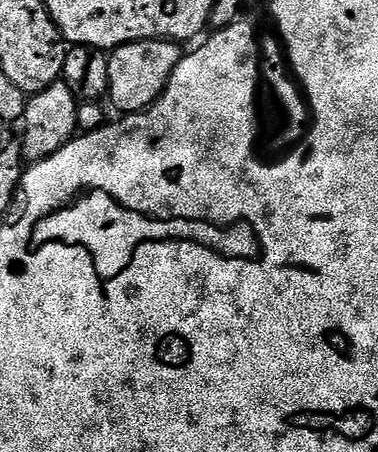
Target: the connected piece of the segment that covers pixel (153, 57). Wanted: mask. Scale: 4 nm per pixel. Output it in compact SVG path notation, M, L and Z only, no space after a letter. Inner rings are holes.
M147 39L117 47L108 55L110 81L108 95L120 113L145 111L166 89L174 69L179 65L182 51L175 42L166 39Z

